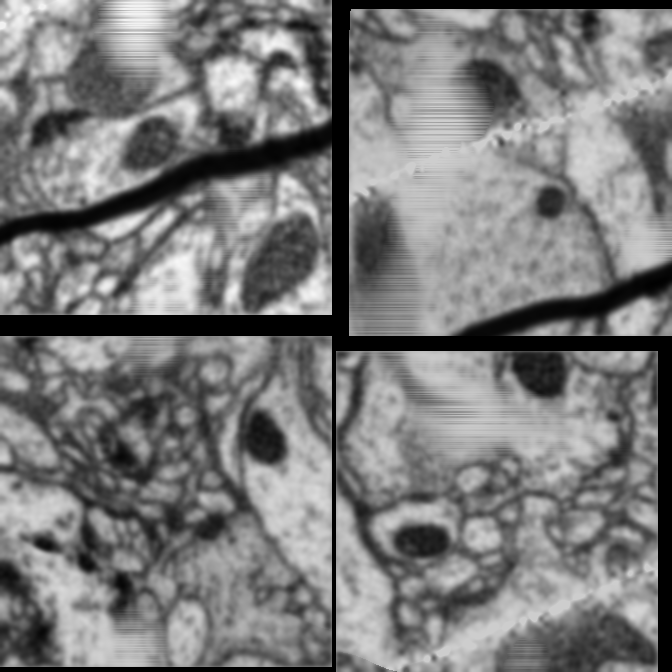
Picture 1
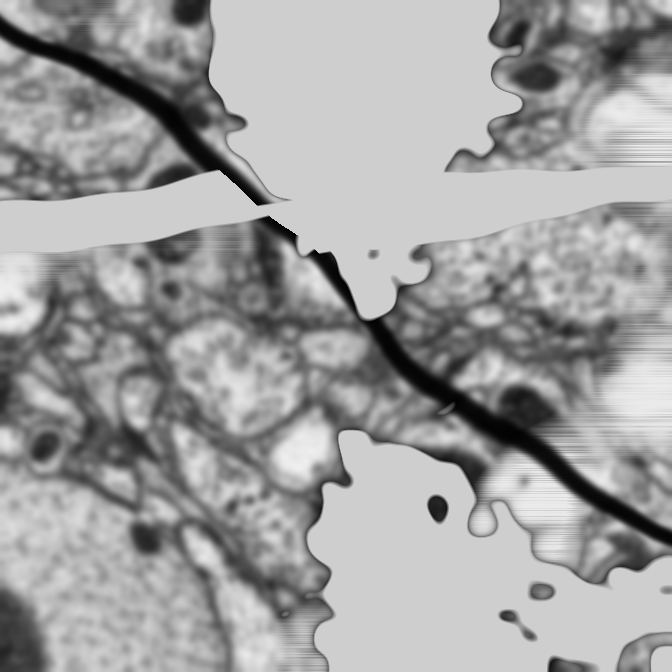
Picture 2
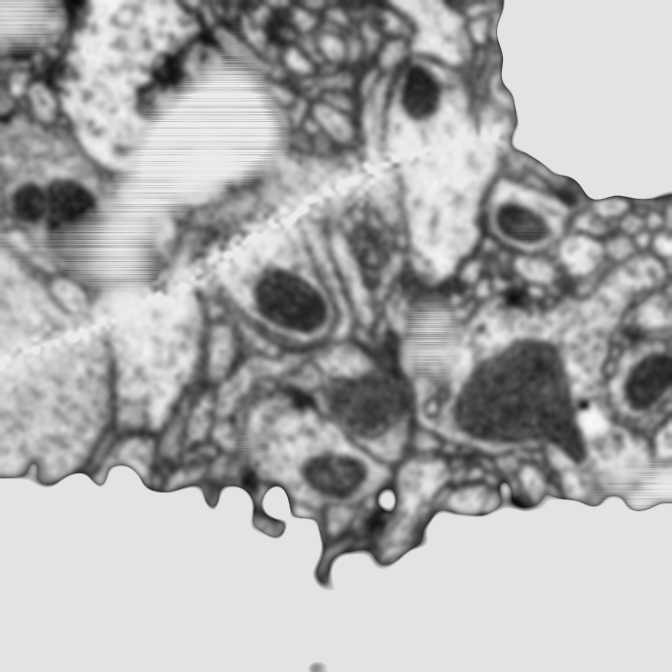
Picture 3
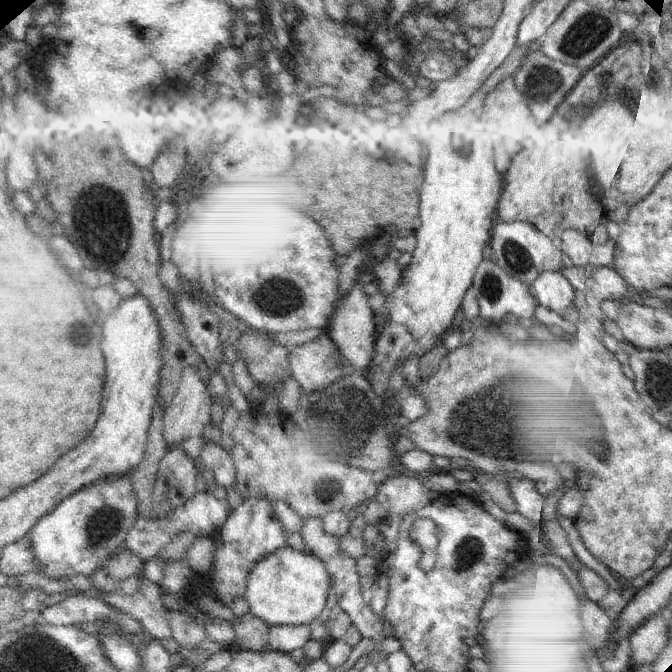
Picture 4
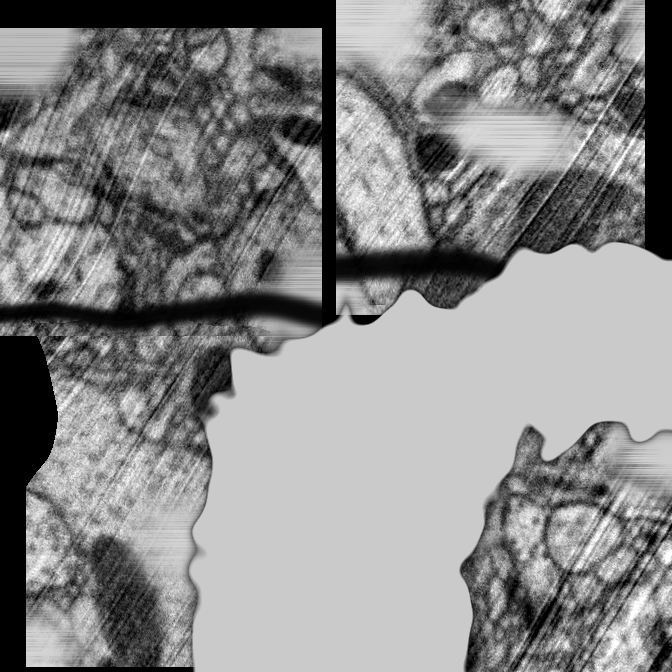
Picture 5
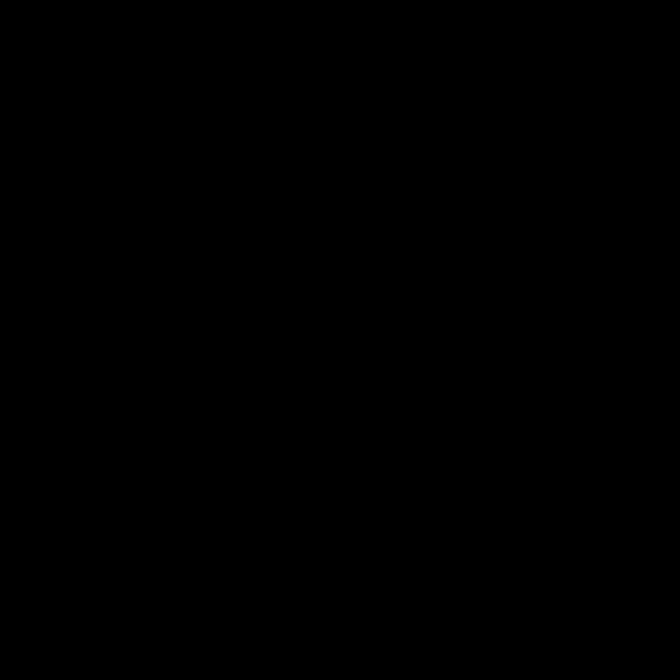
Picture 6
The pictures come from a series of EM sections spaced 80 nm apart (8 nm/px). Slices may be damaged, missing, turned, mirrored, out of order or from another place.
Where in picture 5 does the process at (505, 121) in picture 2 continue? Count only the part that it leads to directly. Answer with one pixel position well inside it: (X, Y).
(596, 74)

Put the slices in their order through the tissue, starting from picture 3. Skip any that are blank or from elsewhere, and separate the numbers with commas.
3, 1, 4, 5, 2

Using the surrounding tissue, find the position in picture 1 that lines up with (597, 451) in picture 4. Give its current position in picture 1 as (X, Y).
(636, 652)

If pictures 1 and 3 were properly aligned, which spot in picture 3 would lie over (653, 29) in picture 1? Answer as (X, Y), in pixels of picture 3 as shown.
(286, 269)

